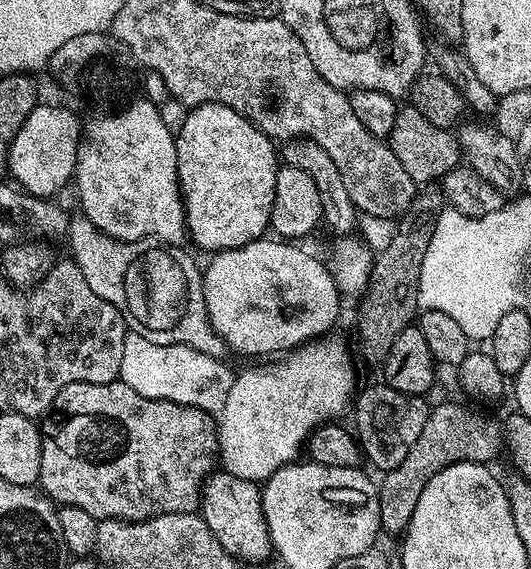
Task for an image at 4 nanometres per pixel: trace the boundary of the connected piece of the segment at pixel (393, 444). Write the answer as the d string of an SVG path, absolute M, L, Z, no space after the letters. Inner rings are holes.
M378 382L372 388L367 388L358 393L353 401L353 413L355 412L355 424L353 431L359 441L359 447L363 449L366 463L379 468L380 473L393 470L401 466L405 454L413 442L421 435L421 429L425 427L428 401L421 396L401 394L390 388L385 382Z

